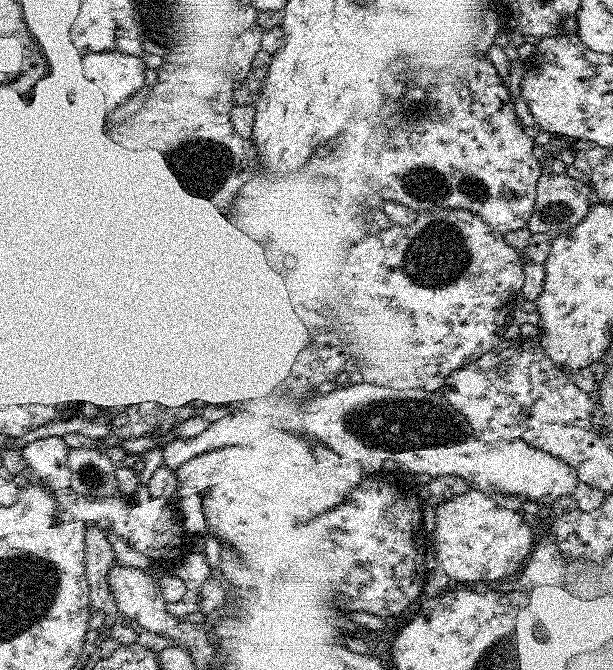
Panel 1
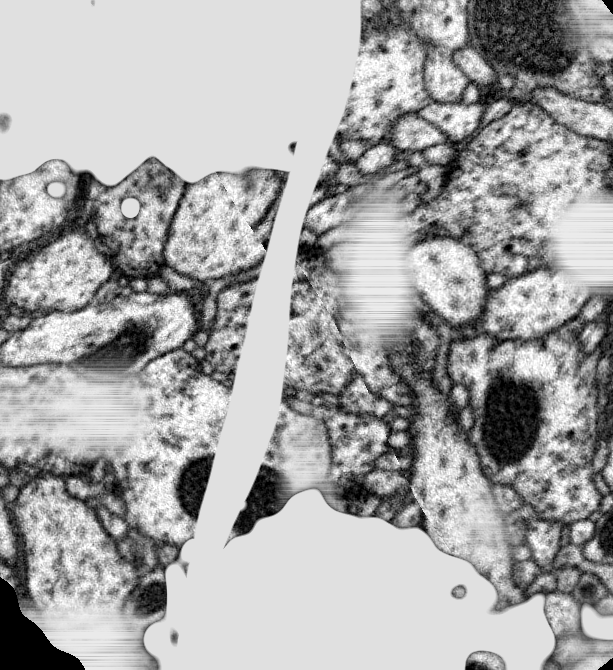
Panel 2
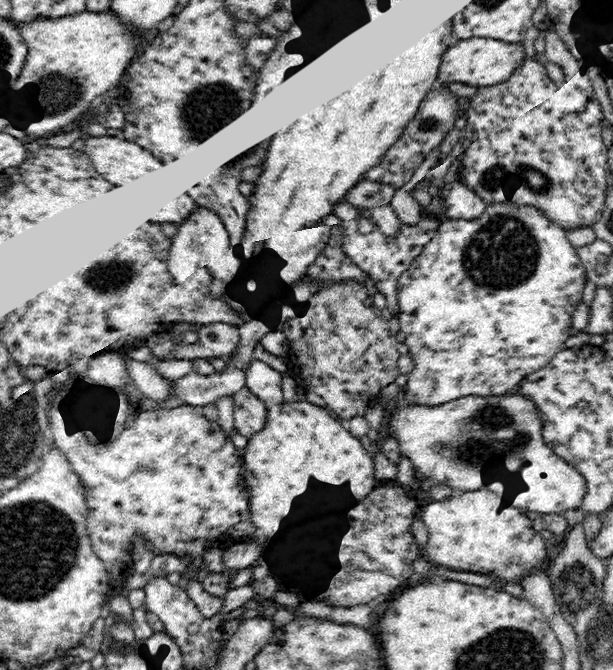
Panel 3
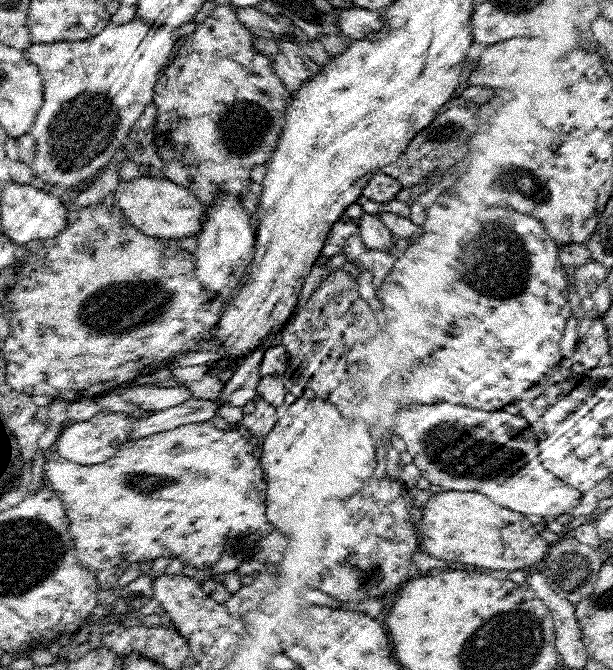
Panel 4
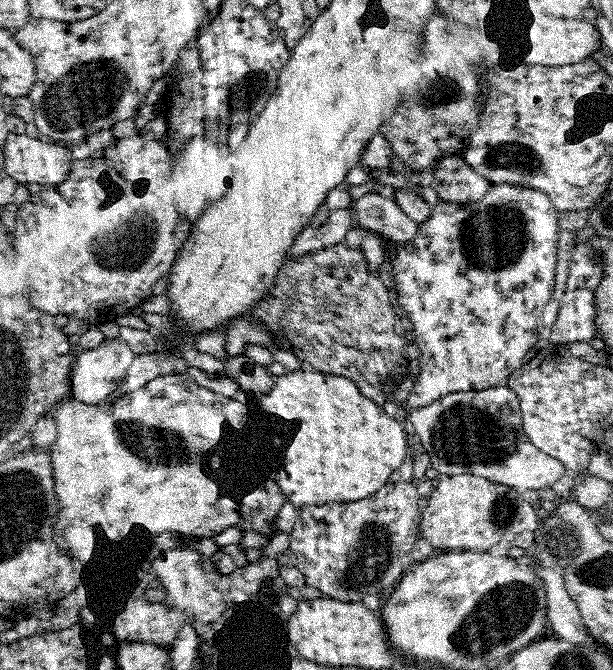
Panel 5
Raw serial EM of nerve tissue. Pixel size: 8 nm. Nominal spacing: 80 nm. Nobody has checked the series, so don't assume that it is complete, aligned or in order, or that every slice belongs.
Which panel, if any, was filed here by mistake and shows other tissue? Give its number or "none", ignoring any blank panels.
none

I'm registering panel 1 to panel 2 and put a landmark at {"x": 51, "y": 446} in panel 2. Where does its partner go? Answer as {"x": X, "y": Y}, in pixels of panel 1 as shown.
{"x": 541, "y": 378}

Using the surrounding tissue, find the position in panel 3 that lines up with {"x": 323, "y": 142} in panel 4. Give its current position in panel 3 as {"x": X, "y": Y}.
{"x": 314, "y": 144}

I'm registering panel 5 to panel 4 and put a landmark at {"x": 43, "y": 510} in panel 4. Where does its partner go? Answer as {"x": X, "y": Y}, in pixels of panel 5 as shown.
{"x": 36, "y": 460}

